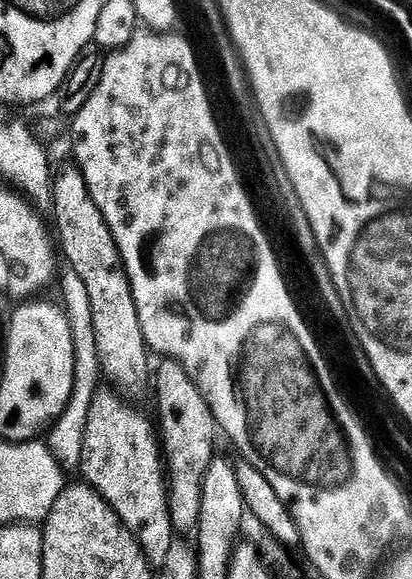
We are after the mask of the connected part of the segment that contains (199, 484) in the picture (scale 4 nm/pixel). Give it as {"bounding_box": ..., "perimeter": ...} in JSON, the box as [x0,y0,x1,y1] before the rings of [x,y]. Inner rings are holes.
{"bounding_box":[155,360,217,535],"perimeter":[[[163,360],[160,361],[159,371],[155,374],[155,394],[159,397],[159,422],[157,418],[157,426],[161,431],[161,450],[165,455],[165,466],[169,471],[169,505],[171,508],[171,524],[175,527],[176,531],[180,535],[191,534],[194,535],[199,529],[199,521],[201,520],[201,500],[203,499],[203,481],[207,475],[207,469],[209,464],[217,456],[217,450],[215,450],[215,434],[217,435],[217,427],[215,424],[215,417],[213,412],[209,408],[207,401],[203,399],[202,392],[197,388],[197,384],[189,376],[189,372],[185,372],[185,368],[177,361]]]}

